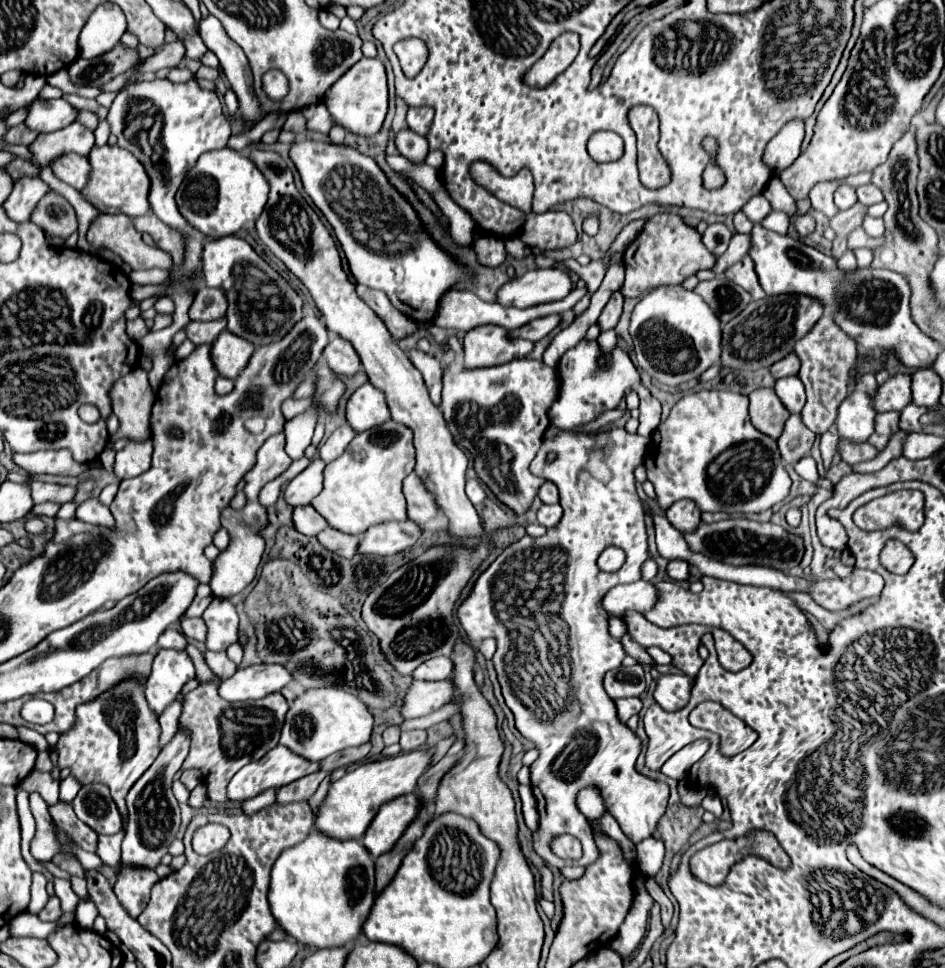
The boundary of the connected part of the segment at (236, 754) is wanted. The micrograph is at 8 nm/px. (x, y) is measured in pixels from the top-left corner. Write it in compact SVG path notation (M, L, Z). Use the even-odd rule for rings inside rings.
M204 684L184 694L180 726L190 730L192 744L190 754L182 764L182 770L200 770L208 786L208 798L214 802L226 802L226 788L230 778L242 766L246 766L252 760L260 760L270 748L278 744L288 704L280 692L272 692L262 700L226 702L218 696L216 690L218 684Z

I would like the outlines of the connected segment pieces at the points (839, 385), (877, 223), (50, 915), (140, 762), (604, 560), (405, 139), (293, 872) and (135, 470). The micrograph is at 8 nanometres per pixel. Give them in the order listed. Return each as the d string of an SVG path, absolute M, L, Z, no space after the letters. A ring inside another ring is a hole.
M824 314L816 326L796 342L794 354L800 358L798 378L806 386L806 406L802 410L802 422L814 432L824 434L836 420L836 410L848 396L848 372L856 362L856 342L834 322L830 314Z
M864 216L862 220L862 228L866 230L866 234L869 234L872 237L883 236L885 232L885 225L882 218L872 218L872 216Z
M50 896L46 908L38 914L38 918L48 922L57 921L60 918L60 902L58 902L56 896Z
M130 678L108 688L90 702L76 708L76 722L70 730L60 734L56 744L58 768L70 768L80 784L100 782L112 790L122 816L126 810L126 794L134 782L152 766L160 752L160 724L158 714L148 706L144 696L146 680Z
M615 546L606 548L597 560L597 565L604 572L619 570L626 559L625 552Z
M400 130L396 134L396 148L400 150L402 156L406 156L408 160L412 160L416 164L422 164L426 160L426 156L428 156L426 138L418 136L412 130Z
M316 830L302 842L284 850L270 876L270 912L282 932L298 944L312 948L350 946L376 898L374 860L356 840L332 840Z
M130 442L126 444L124 450L116 454L114 462L114 474L124 480L124 478L134 478L150 468L150 456L152 456L152 442Z

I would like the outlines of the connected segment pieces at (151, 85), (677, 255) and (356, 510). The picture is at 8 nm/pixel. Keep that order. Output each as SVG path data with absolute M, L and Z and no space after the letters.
M156 78L148 82L136 82L120 92L110 106L106 120L110 122L112 134L118 138L118 146L130 150L146 168L146 174L150 178L148 202L152 212L160 220L164 220L172 228L180 228L188 236L188 254L184 256L184 264L180 268L174 268L170 280L176 280L182 274L192 276L194 270L200 266L200 242L204 234L188 228L188 222L182 220L176 208L174 194L186 172L200 158L200 154L224 148L232 134L230 122L222 112L220 98L216 96L216 92L202 90L194 80L172 84L164 78Z
M662 212L658 216L652 216L644 230L642 238L638 236L624 252L624 266L628 278L624 280L624 286L620 292L628 298L638 298L646 290L668 286L668 284L680 284L688 276L694 276L698 270L712 268L716 258L708 252L701 241L701 235L696 228L684 224L682 216Z
M388 420L372 428L370 434L356 434L356 438L348 444L346 452L324 468L324 488L310 502L310 506L328 522L330 528L356 536L366 532L374 524L382 524L388 520L404 520L406 500L402 494L402 480L414 470L414 464L416 464L416 452L412 444L412 430L404 424Z

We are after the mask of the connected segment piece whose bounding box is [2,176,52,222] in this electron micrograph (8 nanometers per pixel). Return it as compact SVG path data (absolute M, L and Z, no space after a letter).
M22 176L14 182L14 190L2 206L6 208L12 220L24 222L30 220L30 212L38 204L38 200L50 192L52 188L46 182L42 182L40 176Z

